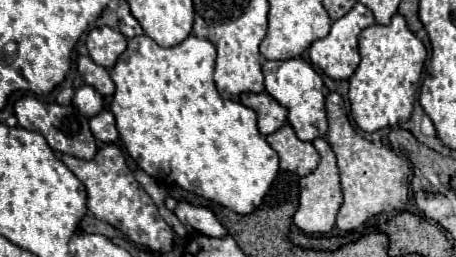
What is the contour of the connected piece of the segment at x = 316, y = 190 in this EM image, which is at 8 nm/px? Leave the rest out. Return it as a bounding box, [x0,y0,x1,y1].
[293,137,343,233]

